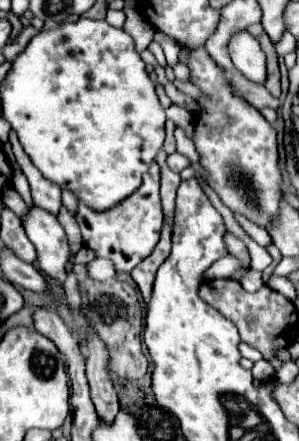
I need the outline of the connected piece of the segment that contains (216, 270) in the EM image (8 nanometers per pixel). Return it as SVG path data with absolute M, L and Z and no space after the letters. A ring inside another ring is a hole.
M226 255L226 257L218 259L212 267L206 269L204 279L226 279L226 277L230 277L234 271L238 271L240 267L242 267L242 263L240 263L236 257Z

